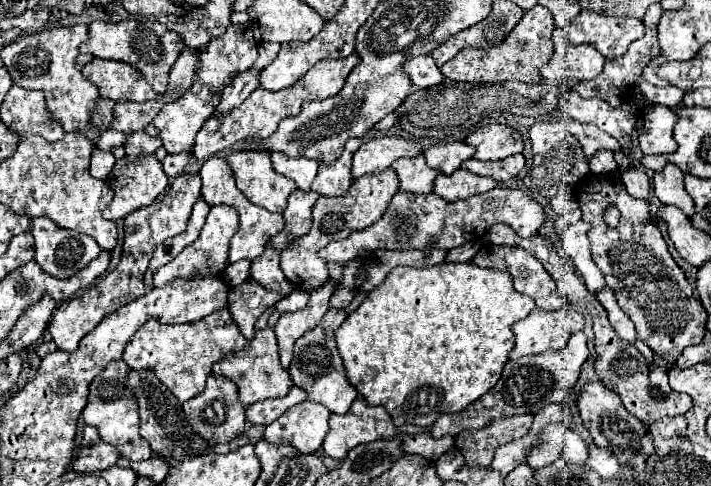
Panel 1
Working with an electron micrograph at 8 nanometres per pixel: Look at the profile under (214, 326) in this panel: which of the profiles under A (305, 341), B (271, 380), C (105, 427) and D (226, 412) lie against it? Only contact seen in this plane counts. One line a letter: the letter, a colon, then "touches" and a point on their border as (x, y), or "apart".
A: apart
B: touches (226, 354)
C: touches (126, 363)
D: touches (199, 393)

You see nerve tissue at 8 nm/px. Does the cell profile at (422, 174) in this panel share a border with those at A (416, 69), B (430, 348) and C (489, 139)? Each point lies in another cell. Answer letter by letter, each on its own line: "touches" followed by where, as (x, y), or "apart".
A: apart
B: apart
C: apart

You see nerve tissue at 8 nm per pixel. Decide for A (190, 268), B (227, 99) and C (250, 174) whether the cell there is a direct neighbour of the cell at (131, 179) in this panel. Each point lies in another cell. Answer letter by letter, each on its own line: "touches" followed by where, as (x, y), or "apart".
A: apart
B: apart
C: apart

